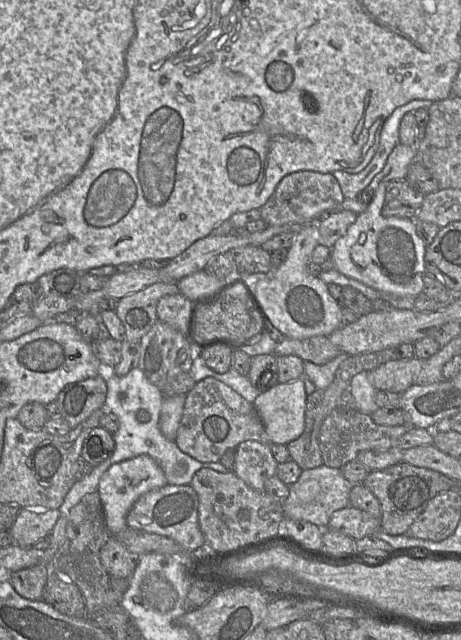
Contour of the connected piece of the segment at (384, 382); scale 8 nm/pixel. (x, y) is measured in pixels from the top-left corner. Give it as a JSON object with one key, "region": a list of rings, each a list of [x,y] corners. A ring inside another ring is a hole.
{"region":[[[415,356],[411,359],[389,360],[368,372],[369,382],[376,390],[403,393],[415,383],[423,361]]]}

